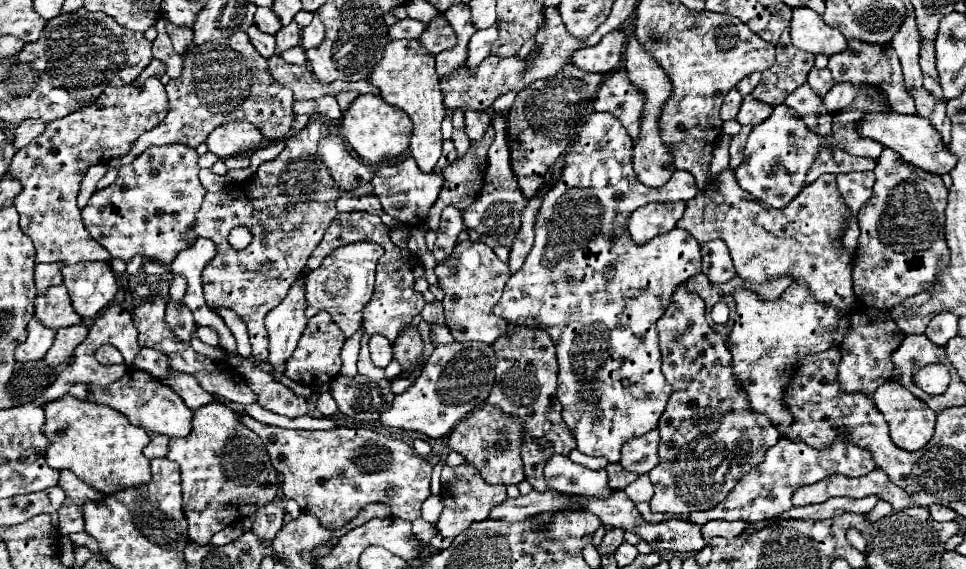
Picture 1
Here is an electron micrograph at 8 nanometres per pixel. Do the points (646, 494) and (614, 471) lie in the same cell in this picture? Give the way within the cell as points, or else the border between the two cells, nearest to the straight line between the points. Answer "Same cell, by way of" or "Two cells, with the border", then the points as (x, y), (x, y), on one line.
Two cells, with the border (624, 491), (628, 484), (631, 484), (632, 482), (634, 482), (634, 480), (637, 480), (639, 478), (639, 475)

